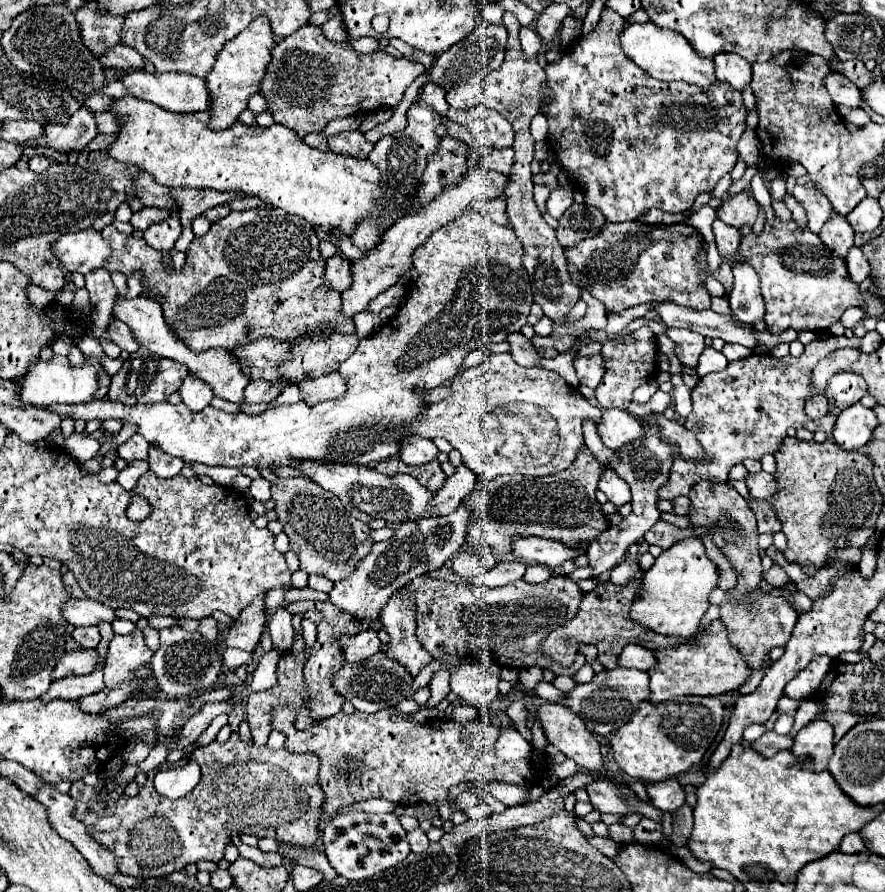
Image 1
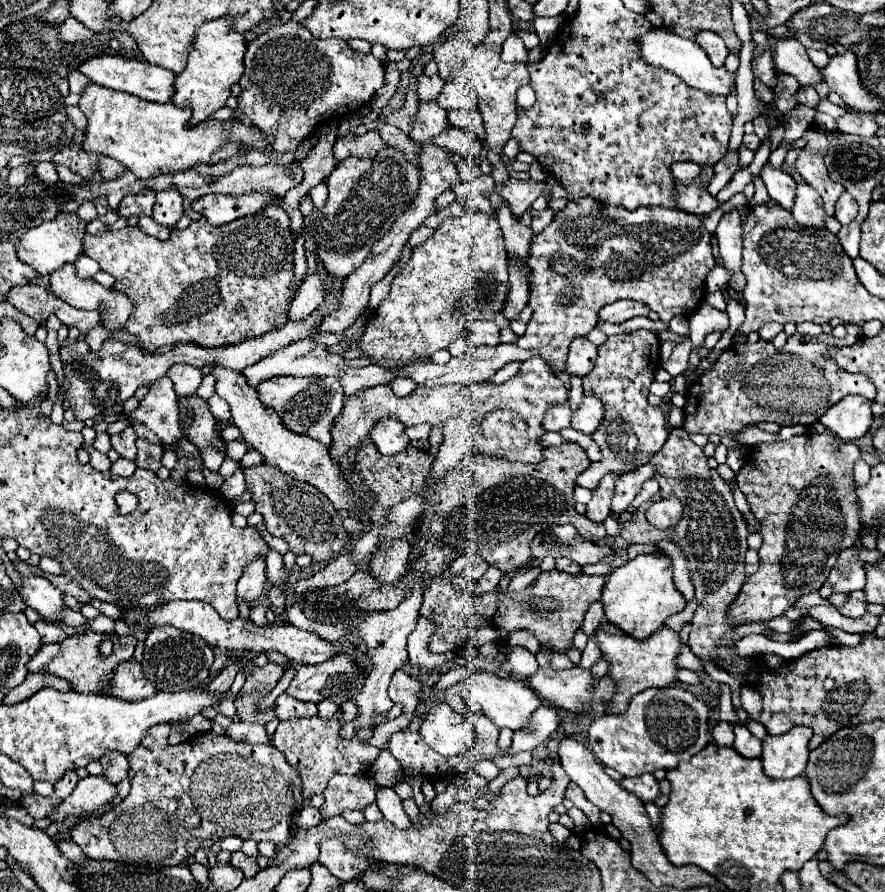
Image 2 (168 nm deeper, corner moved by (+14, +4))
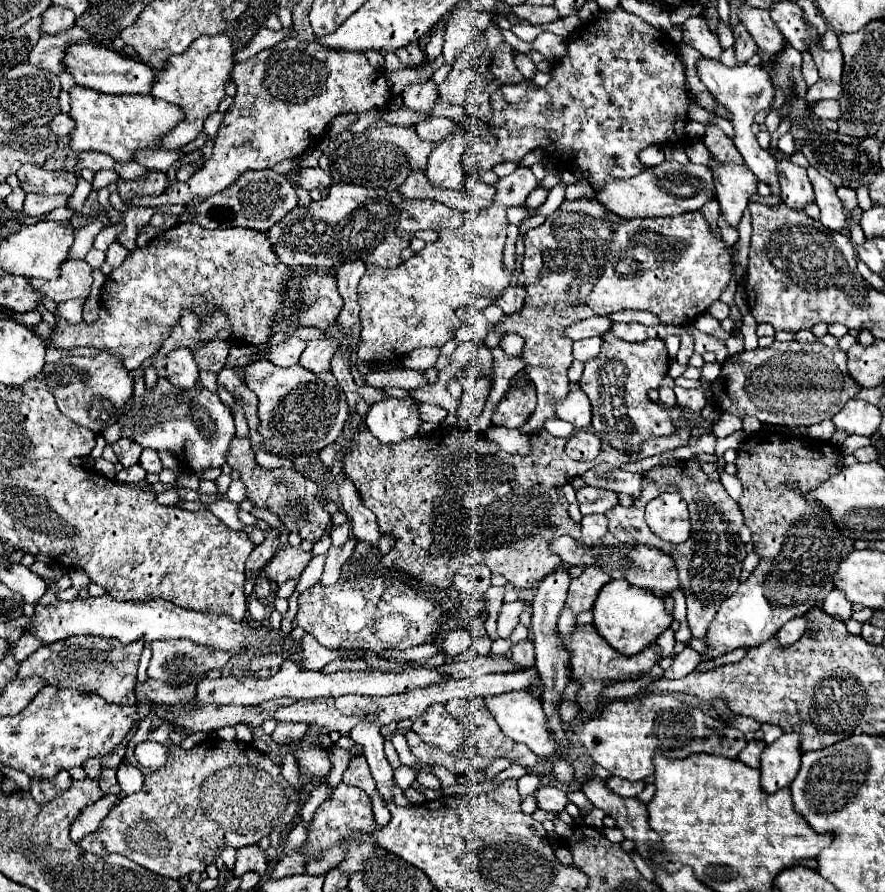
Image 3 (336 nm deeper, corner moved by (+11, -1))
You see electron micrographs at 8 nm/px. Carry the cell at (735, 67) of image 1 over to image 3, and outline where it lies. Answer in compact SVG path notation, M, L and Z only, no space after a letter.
M691 17L689 21L683 23L683 43L691 45L693 49L697 49L703 57L707 59L719 59L721 53L725 51L719 45L717 35L701 21L701 17Z

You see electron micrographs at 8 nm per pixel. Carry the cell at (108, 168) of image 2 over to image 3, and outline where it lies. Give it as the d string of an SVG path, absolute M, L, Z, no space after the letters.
M87 151L87 153L79 153L79 163L77 163L77 173L87 167L93 173L101 171L101 169L113 169L115 167L115 159L105 155L105 153L97 153L97 151Z

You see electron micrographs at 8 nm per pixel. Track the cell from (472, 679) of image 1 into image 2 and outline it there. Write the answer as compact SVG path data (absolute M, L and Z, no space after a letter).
M480 672L468 680L462 680L462 696L472 698L474 702L480 704L482 712L498 726L498 728L510 728L514 732L526 730L532 718L532 712L542 704L540 698L534 694L534 690L520 680L514 678L498 678L496 674L490 672Z

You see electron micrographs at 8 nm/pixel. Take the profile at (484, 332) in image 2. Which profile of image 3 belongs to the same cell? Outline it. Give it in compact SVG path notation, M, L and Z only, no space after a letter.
M461 309L457 313L463 321L463 325L459 327L459 331L455 333L455 339L457 343L467 343L471 339L479 339L479 341L485 341L487 337L487 331L489 331L489 323L485 319L485 315L481 311L467 311L467 309Z

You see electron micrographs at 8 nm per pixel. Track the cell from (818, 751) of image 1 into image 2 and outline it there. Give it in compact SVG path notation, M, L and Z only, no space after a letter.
M794 726L786 734L766 736L762 744L764 774L774 780L786 780L802 776L808 760L808 742L812 730L806 726Z

